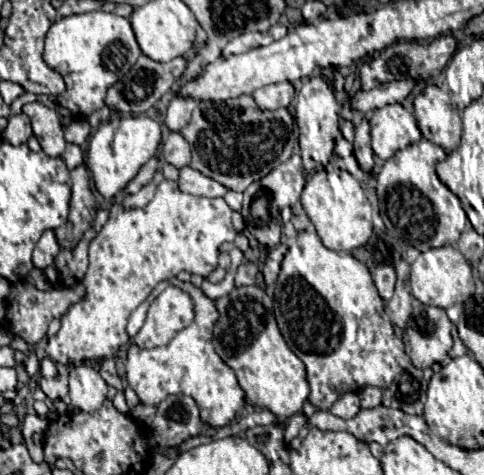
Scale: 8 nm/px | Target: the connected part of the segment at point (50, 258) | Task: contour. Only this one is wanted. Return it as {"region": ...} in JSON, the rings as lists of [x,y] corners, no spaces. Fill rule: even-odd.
{"region":[[[48,230],[48,232],[44,232],[44,236],[38,240],[38,244],[36,244],[36,248],[34,248],[32,262],[34,262],[36,268],[44,270],[44,268],[52,266],[52,262],[54,262],[54,258],[56,258],[58,252],[60,252],[60,246],[58,246],[58,242],[56,242],[56,236],[54,236],[52,230]]]}

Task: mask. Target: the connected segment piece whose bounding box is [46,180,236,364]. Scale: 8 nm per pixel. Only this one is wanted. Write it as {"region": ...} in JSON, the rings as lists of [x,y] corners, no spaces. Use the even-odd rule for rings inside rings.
{"region":[[[164,180],[158,186],[154,200],[144,208],[124,210],[120,204],[114,204],[110,208],[108,222],[90,242],[90,266],[82,280],[86,286],[86,298],[74,304],[62,316],[62,326],[58,334],[52,340],[48,340],[46,354],[60,364],[114,358],[118,348],[129,342],[126,325],[130,312],[138,308],[140,302],[146,300],[146,296],[154,290],[158,282],[174,278],[182,270],[190,274],[200,274],[206,278],[218,266],[220,244],[232,242],[236,236],[230,216],[232,216],[232,210],[224,202],[224,198],[198,198],[192,194],[184,194],[180,192],[178,184],[170,180]]]}

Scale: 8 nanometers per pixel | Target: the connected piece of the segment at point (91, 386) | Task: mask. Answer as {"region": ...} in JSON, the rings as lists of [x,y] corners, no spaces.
{"region":[[[92,366],[70,368],[70,400],[82,412],[94,412],[106,400],[108,384]]]}

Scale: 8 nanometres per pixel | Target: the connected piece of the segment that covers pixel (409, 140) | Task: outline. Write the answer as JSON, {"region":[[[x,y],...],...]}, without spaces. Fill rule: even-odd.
{"region":[[[391,104],[372,112],[370,120],[370,136],[372,150],[382,160],[388,160],[398,150],[418,142],[422,134],[415,117],[401,104]]]}

